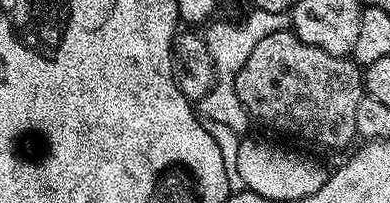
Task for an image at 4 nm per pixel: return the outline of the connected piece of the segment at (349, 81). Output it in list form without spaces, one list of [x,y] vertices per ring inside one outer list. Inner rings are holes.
[[[282,29],[273,35],[265,35],[257,47],[245,59],[245,67],[235,77],[235,90],[239,102],[245,106],[256,122],[268,125],[287,137],[300,137],[311,145],[327,149],[330,145],[347,145],[356,140],[357,103],[363,98],[363,74],[360,66],[347,57],[334,57],[329,51],[321,51],[305,43],[293,31]]]

